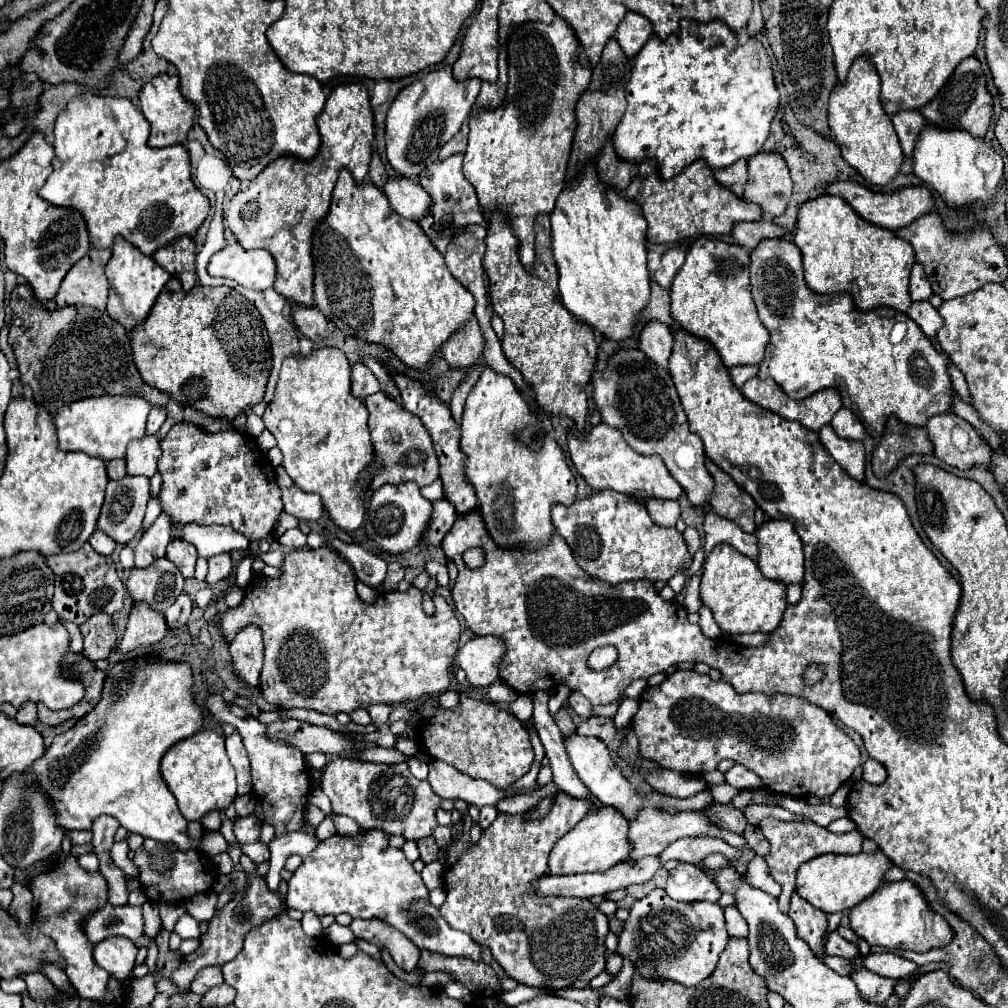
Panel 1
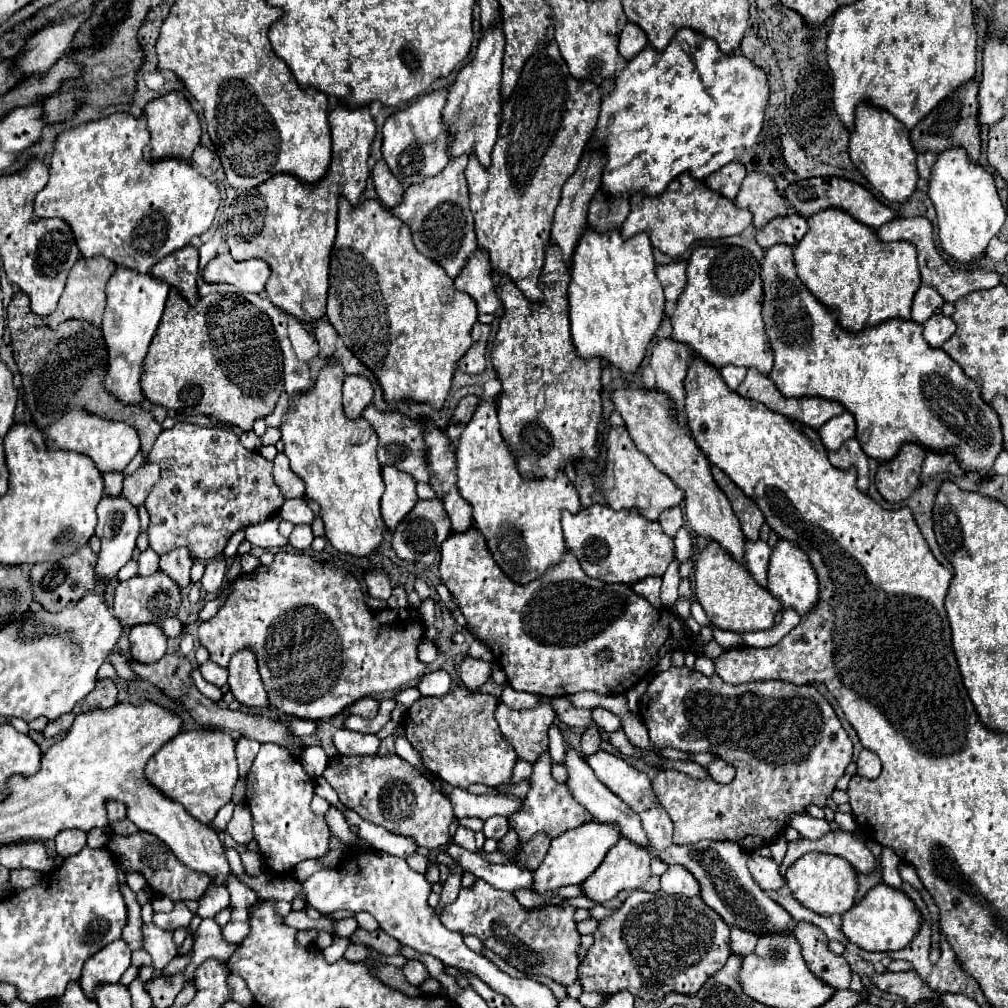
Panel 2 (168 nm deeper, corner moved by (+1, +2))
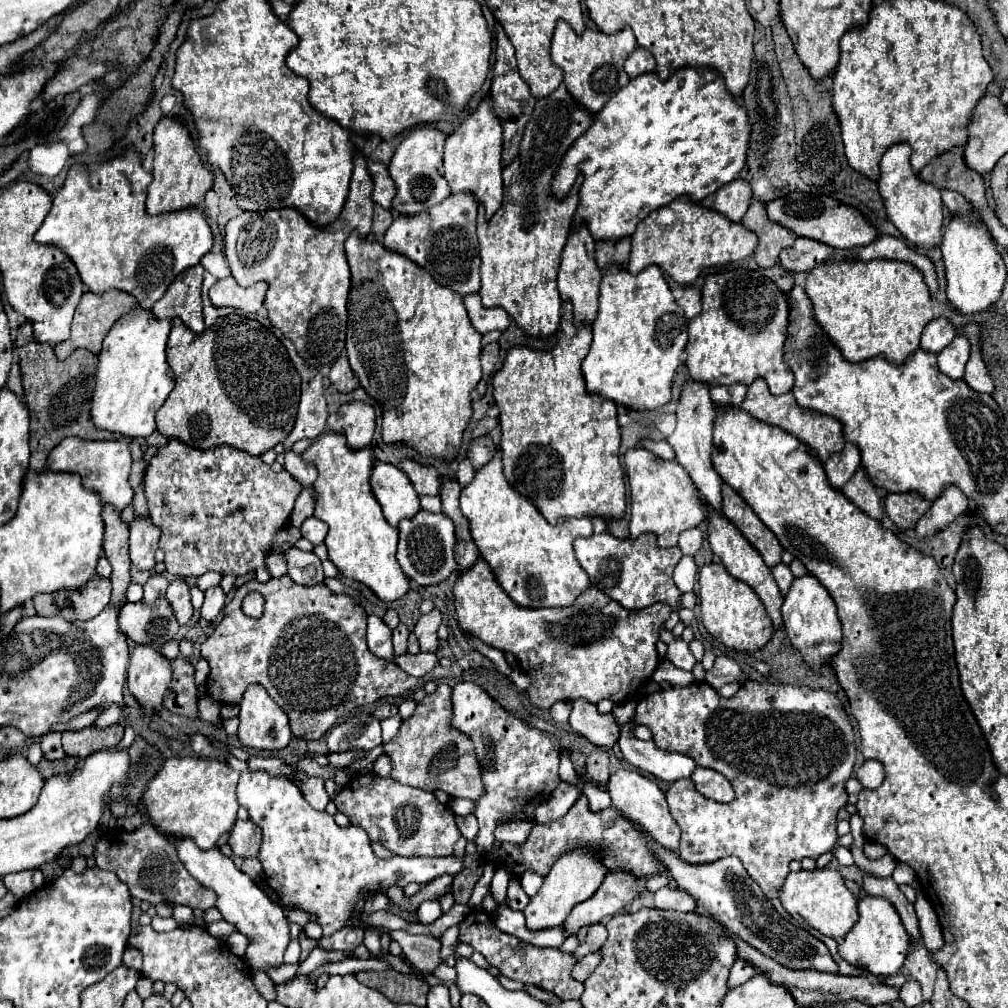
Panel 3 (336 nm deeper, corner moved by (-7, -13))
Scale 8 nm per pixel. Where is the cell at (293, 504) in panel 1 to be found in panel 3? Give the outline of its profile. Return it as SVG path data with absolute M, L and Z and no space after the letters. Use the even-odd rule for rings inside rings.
M308 517L302 527L300 527L300 533L304 539L308 539L312 545L320 545L324 543L326 539L326 533L328 533L328 527L324 521L316 519L316 517Z

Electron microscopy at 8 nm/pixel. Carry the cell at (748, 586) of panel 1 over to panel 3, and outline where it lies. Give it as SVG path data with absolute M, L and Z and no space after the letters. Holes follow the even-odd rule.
M722 563L704 565L700 569L698 583L700 583L702 623L714 639L718 639L730 649L746 651L746 653L754 653L770 641L774 627L772 627L770 617L766 615L766 609L760 597L744 581L734 579Z

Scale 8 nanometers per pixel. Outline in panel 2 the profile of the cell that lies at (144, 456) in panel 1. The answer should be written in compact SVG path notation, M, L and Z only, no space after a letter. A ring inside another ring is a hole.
M144 462L136 472L124 476L122 496L126 496L134 506L140 506L140 504L144 504L148 492L152 490L152 486L156 484L158 478L160 478L158 464Z

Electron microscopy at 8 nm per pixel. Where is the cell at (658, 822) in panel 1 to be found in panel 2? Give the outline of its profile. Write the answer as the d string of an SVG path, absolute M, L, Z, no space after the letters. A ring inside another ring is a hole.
M624 836L616 846L610 848L598 870L584 880L582 888L586 896L596 902L614 898L620 890L638 890L648 880L648 850L638 846Z

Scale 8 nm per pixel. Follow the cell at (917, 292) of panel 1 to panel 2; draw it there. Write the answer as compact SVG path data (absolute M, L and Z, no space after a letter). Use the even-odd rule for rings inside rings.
M922 284L918 288L918 292L914 294L914 302L912 302L912 320L922 324L924 320L928 320L934 314L940 314L942 310L942 296L938 296L938 292L934 292L934 288Z

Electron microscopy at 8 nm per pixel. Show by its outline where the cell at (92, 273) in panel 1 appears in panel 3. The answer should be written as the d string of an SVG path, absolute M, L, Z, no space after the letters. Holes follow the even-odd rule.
M110 289L110 291L102 293L102 295L96 295L96 293L86 291L86 293L82 295L80 305L76 307L70 339L64 341L64 343L54 345L56 357L58 357L58 359L66 359L74 349L88 349L88 351L92 351L92 353L100 353L102 341L104 341L104 337L108 335L108 331L114 327L114 323L116 323L120 317L124 317L126 313L134 311L136 307L138 307L138 301L136 301L130 293L122 293L122 291Z

